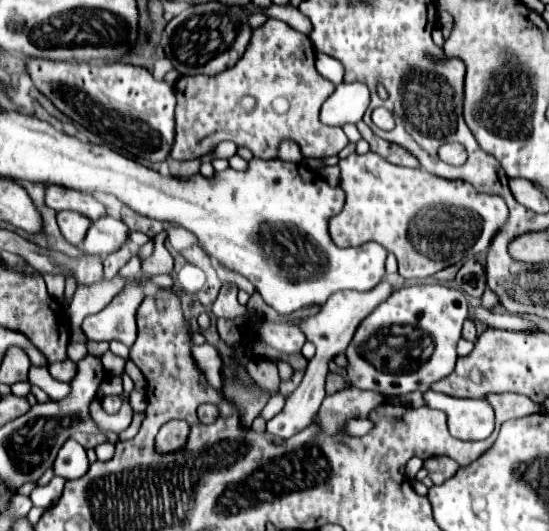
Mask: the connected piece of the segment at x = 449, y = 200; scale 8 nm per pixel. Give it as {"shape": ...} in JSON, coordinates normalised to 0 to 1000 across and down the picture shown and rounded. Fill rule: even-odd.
{"shape":[[[641,288],[630,299],[616,303],[619,315],[619,356],[630,363],[627,394],[608,405],[597,420],[605,439],[605,454],[612,465],[648,465],[670,454],[685,454],[703,465],[725,488],[725,514],[736,525],[776,525],[794,510],[805,510],[856,480],[885,476],[900,443],[907,443],[925,416],[925,390],[907,367],[878,367],[860,348],[845,341],[816,341],[794,333],[772,318],[743,318],[725,315],[696,299],[689,288]],[[787,390],[842,390],[871,405],[871,443],[831,443],[831,469],[791,469],[780,476],[765,476],[761,465],[750,461],[743,446],[747,420],[776,394]]]}

